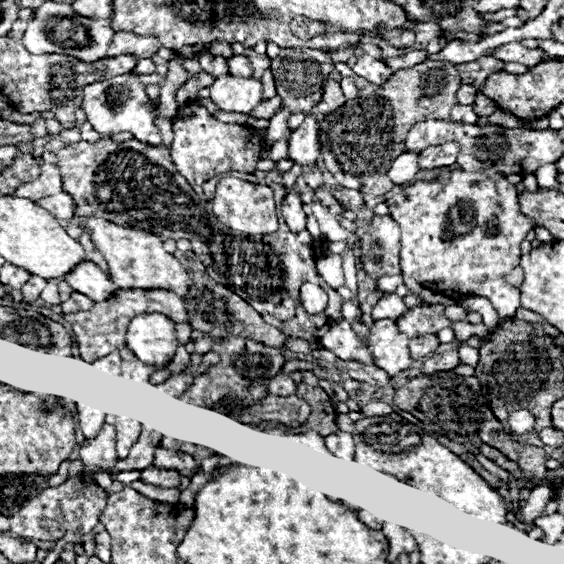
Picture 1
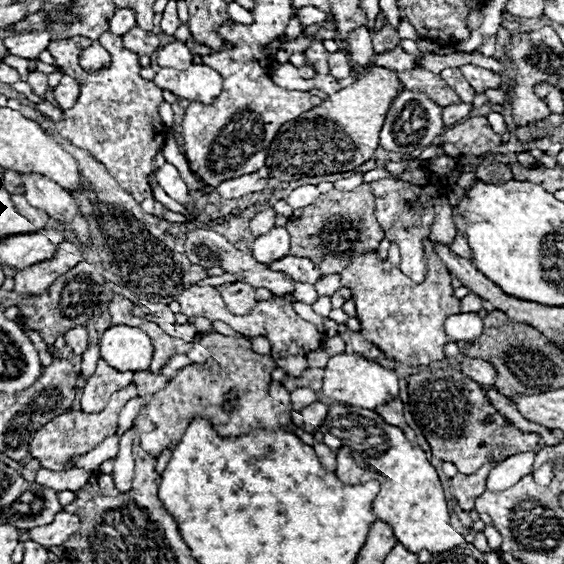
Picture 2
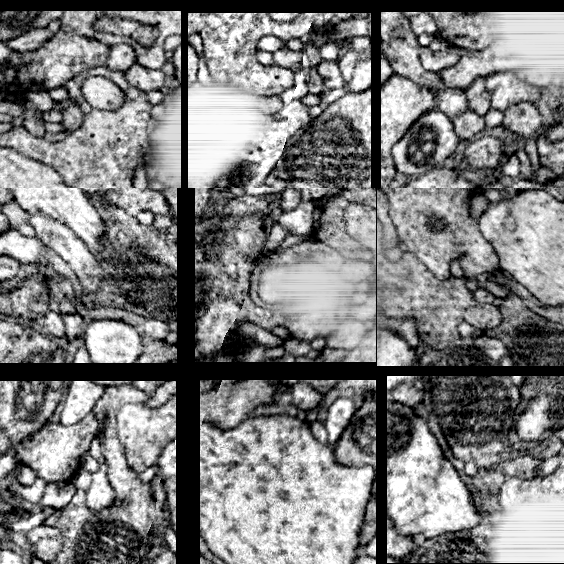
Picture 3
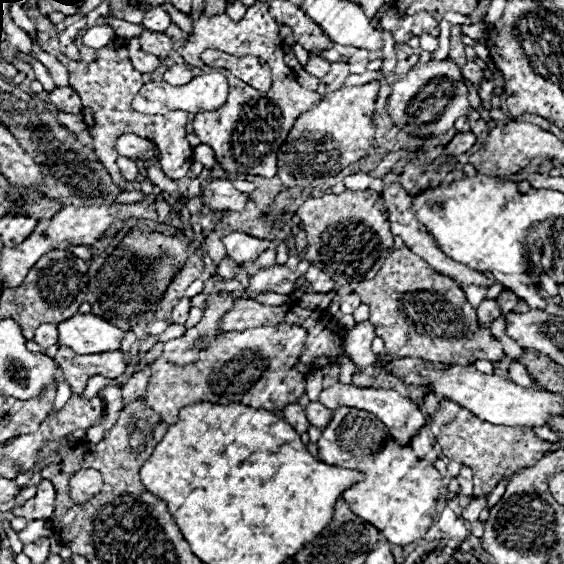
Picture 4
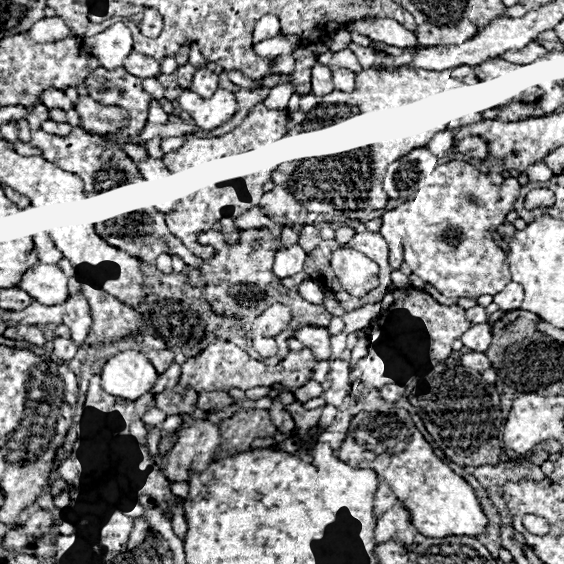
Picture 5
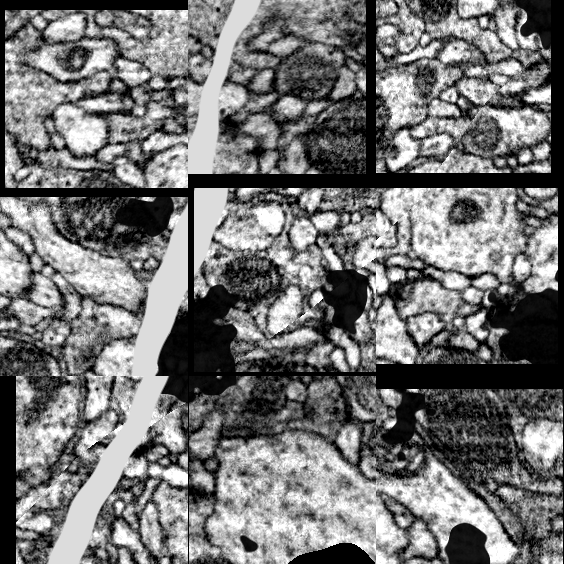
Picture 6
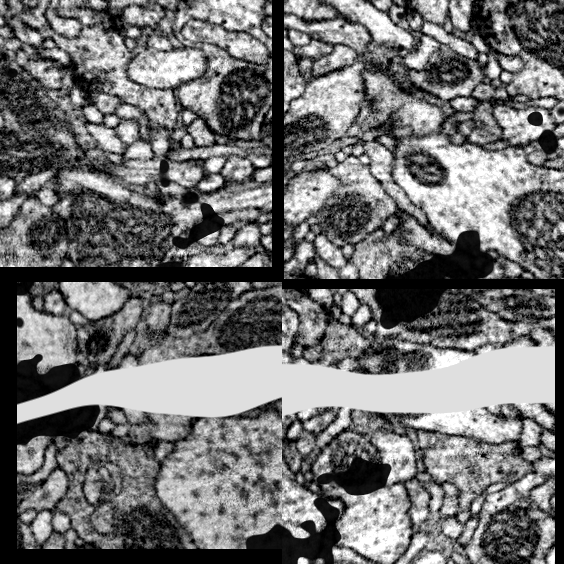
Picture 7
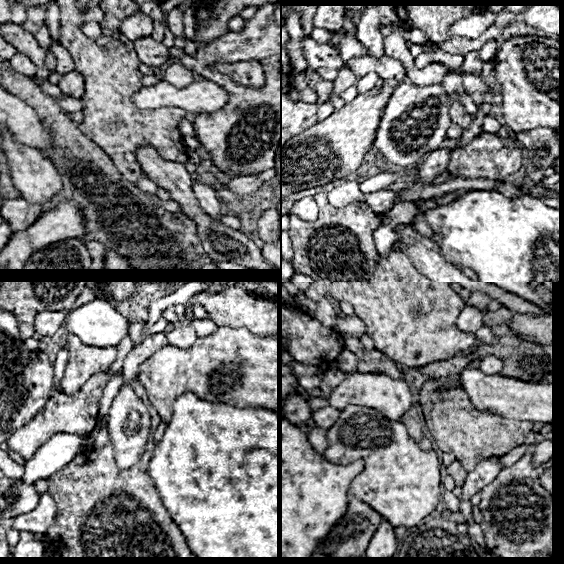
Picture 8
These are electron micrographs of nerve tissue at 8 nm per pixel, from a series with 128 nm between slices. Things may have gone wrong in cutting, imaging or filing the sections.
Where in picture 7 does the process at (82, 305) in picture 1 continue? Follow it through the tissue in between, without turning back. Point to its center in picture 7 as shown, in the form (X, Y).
(54, 303)

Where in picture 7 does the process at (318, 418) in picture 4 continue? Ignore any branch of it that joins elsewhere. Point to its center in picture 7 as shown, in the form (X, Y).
(306, 443)

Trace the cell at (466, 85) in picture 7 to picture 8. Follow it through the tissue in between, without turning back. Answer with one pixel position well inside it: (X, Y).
(415, 120)

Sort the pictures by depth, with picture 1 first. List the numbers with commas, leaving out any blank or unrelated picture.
1, 6, 5, 3, 2, 8, 4, 7

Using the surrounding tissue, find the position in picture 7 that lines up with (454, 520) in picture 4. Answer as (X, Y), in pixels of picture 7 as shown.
(447, 543)

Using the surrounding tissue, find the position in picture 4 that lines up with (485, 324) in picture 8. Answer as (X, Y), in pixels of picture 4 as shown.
(499, 331)

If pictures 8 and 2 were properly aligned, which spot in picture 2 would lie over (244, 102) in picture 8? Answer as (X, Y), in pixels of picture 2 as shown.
(233, 89)

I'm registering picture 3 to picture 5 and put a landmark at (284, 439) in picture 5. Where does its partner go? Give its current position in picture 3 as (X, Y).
(299, 411)

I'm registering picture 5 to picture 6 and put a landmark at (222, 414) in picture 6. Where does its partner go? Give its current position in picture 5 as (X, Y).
(203, 443)

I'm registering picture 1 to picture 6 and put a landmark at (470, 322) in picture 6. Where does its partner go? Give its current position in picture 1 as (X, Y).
(461, 343)

